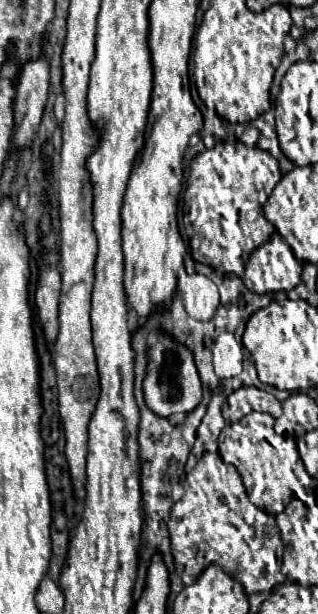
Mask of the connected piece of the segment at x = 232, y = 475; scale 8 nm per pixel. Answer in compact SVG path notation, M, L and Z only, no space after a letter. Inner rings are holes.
M204 454L192 472L184 480L184 496L174 504L168 522L172 538L172 556L176 564L176 574L186 586L194 584L196 578L208 564L218 564L226 574L240 580L248 594L258 590L272 590L276 584L284 582L280 574L284 544L274 516L258 510L244 490L242 478L232 464L224 464L218 454ZM206 544L204 558L198 562L196 546Z

